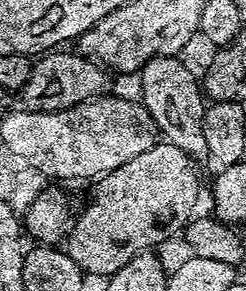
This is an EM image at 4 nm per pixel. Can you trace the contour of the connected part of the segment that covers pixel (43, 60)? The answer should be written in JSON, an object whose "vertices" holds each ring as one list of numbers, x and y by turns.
{"vertices":[[50,51,39,56,34,61,32,75,28,75,28,83,20,90,21,108,33,113,47,113,48,111,60,111,73,105,79,105,93,97,101,97,107,92,107,70,97,61,89,61,77,51]]}

